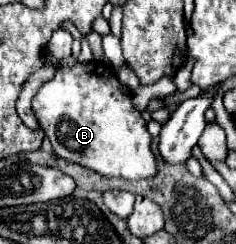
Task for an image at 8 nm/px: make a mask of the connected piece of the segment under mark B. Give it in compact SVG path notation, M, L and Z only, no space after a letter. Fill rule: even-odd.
M103 62L57 70L33 98L33 112L59 158L89 168L105 178L143 180L157 174L147 122L135 110L129 88Z

